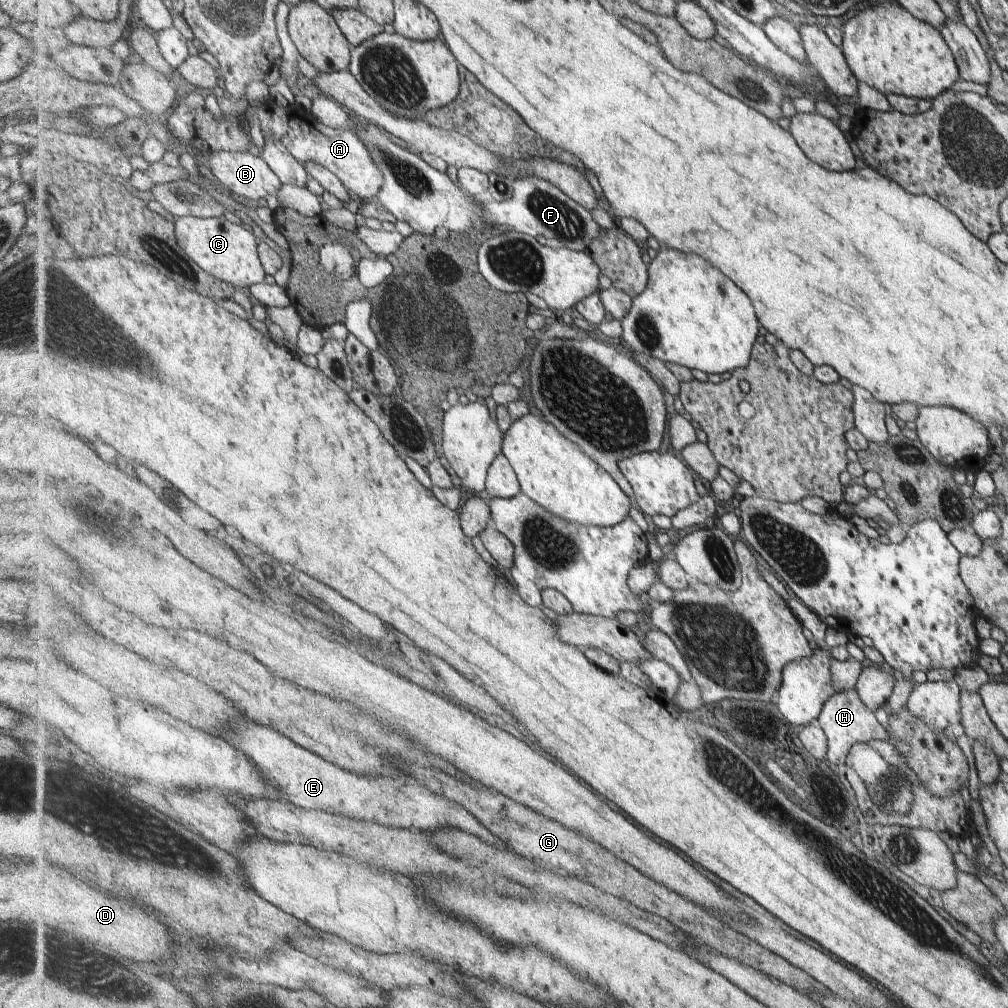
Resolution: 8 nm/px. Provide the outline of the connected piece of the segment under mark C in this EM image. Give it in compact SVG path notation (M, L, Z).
M223 216L179 217L175 218L175 224L179 246L203 271L241 289L264 283L267 272L260 260L260 244L257 244L255 234L245 224L229 222Z

